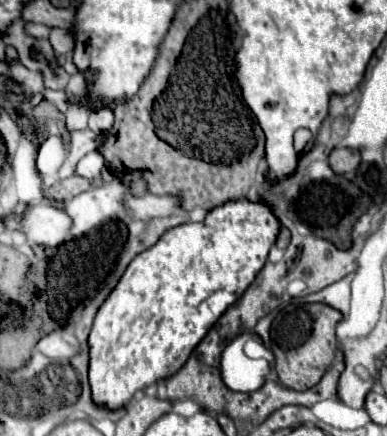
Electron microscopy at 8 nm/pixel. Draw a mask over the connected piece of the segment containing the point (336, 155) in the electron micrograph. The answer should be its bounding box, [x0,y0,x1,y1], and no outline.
[329,149,361,173]

